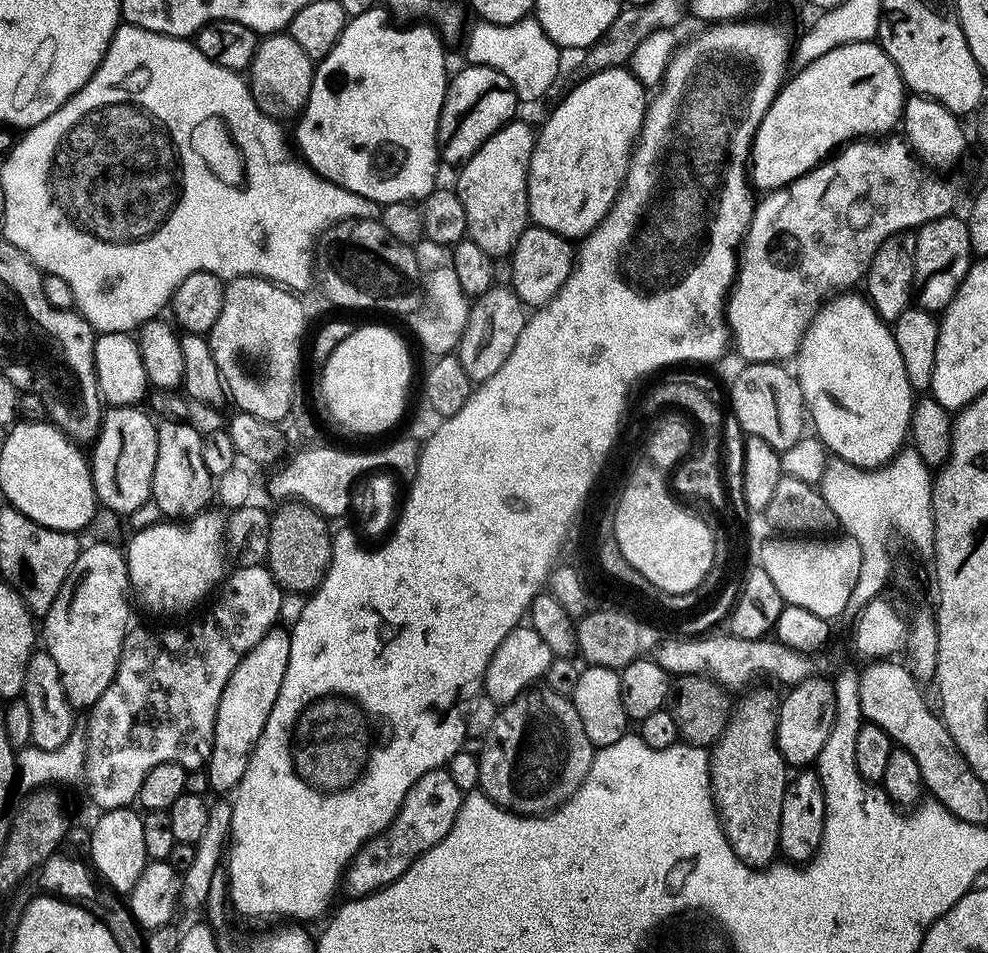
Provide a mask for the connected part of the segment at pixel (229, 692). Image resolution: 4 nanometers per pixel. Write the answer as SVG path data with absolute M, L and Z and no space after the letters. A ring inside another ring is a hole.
M273 630L234 670L230 682L226 682L226 694L218 706L216 723L216 745L212 748L212 759L208 762L206 775L212 779L212 788L216 792L235 793L236 787L246 774L246 766L252 757L252 751L270 722L274 702L282 694L282 682L286 682L286 670L290 666L292 637L287 631Z

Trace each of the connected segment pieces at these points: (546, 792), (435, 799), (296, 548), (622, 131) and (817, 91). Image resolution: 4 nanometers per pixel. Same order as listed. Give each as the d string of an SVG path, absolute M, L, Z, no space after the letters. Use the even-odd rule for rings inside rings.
M529 690L524 692L513 704L503 705L499 709L500 717L492 724L492 729L488 732L488 741L484 744L484 753L480 756L480 784L479 791L488 796L500 808L504 808L508 812L515 812L518 816L546 816L553 812L557 812L570 798L574 798L574 794L578 794L578 790L586 782L586 778L592 769L592 763L596 757L597 749L593 748L590 738L586 738L586 730L582 730L582 718L578 718L578 710L572 705L571 699L567 695L559 696L556 692L536 692L540 690ZM532 727L540 728L540 744L524 744L520 745L520 739L523 738L524 732L528 732Z
M441 770L422 777L414 790L410 790L396 823L383 836L371 840L348 865L343 887L346 892L348 888L349 897L373 896L375 892L389 888L410 870L414 861L434 850L434 846L441 844L450 830L454 830L454 822L458 822L458 814L464 805L465 793L460 792L459 782L450 773Z
M287 502L277 508L268 522L266 566L285 593L311 594L319 588L332 564L333 529L328 529L329 521L310 505Z
M623 67L610 68L575 86L577 88L553 110L544 133L541 131L536 141L532 165L528 168L528 215L535 227L580 242L599 228L620 197L644 128L650 96L631 71Z
M879 43L842 46L813 64L805 63L803 67L796 77L793 75L780 89L774 106L770 106L752 144L750 179L764 194L789 188L798 182L798 178L810 174L825 160L831 160L845 146L861 138L891 137L895 133L892 131L901 127L904 118L906 87L903 74Z

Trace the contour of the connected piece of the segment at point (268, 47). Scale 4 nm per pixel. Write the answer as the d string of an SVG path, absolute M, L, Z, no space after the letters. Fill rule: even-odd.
M290 34L263 37L246 76L258 110L277 122L295 121L308 105L316 69L317 65L308 57L306 50L302 50Z

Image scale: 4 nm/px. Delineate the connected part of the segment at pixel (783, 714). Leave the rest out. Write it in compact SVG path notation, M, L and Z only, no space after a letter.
M812 677L795 685L789 691L791 693L785 695L781 701L778 744L789 767L811 767L819 761L822 750L826 750L826 742L830 742L830 734L836 721L836 685L831 679L820 679Z

